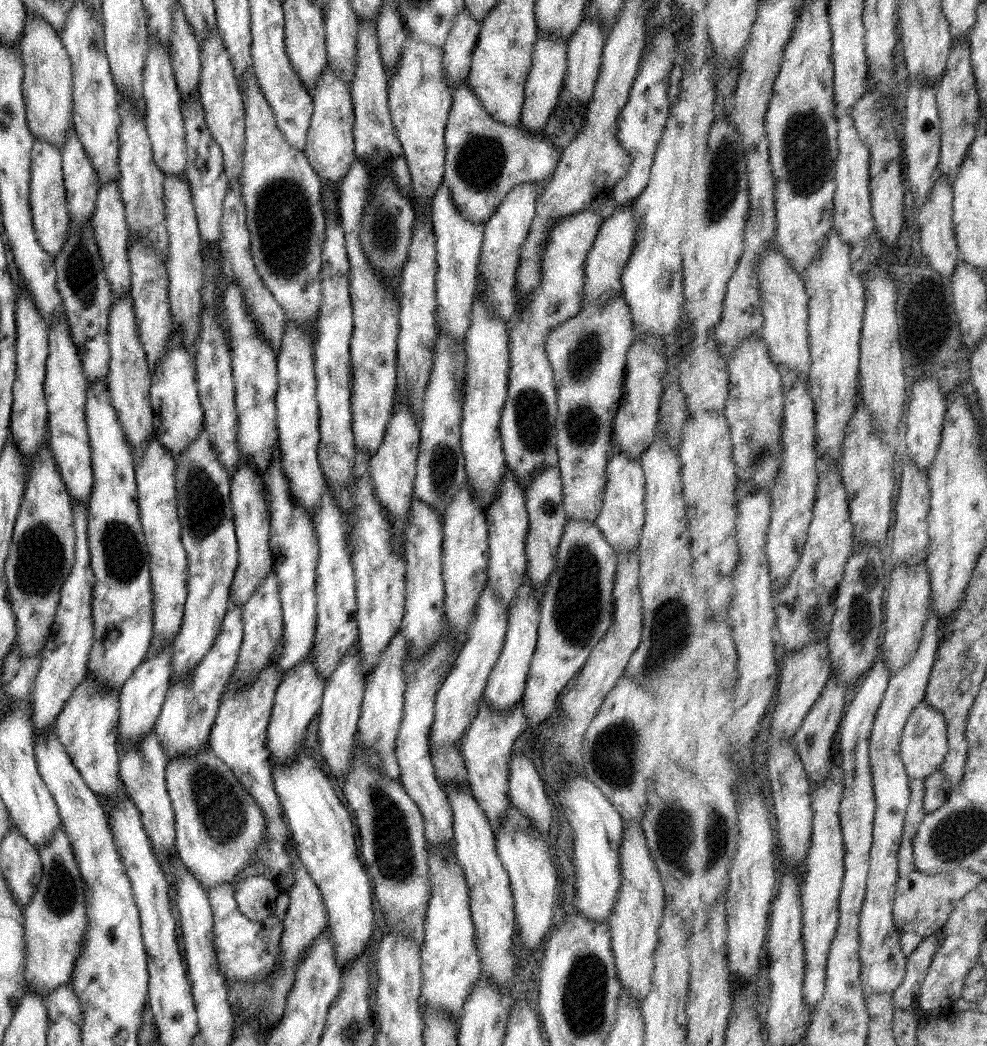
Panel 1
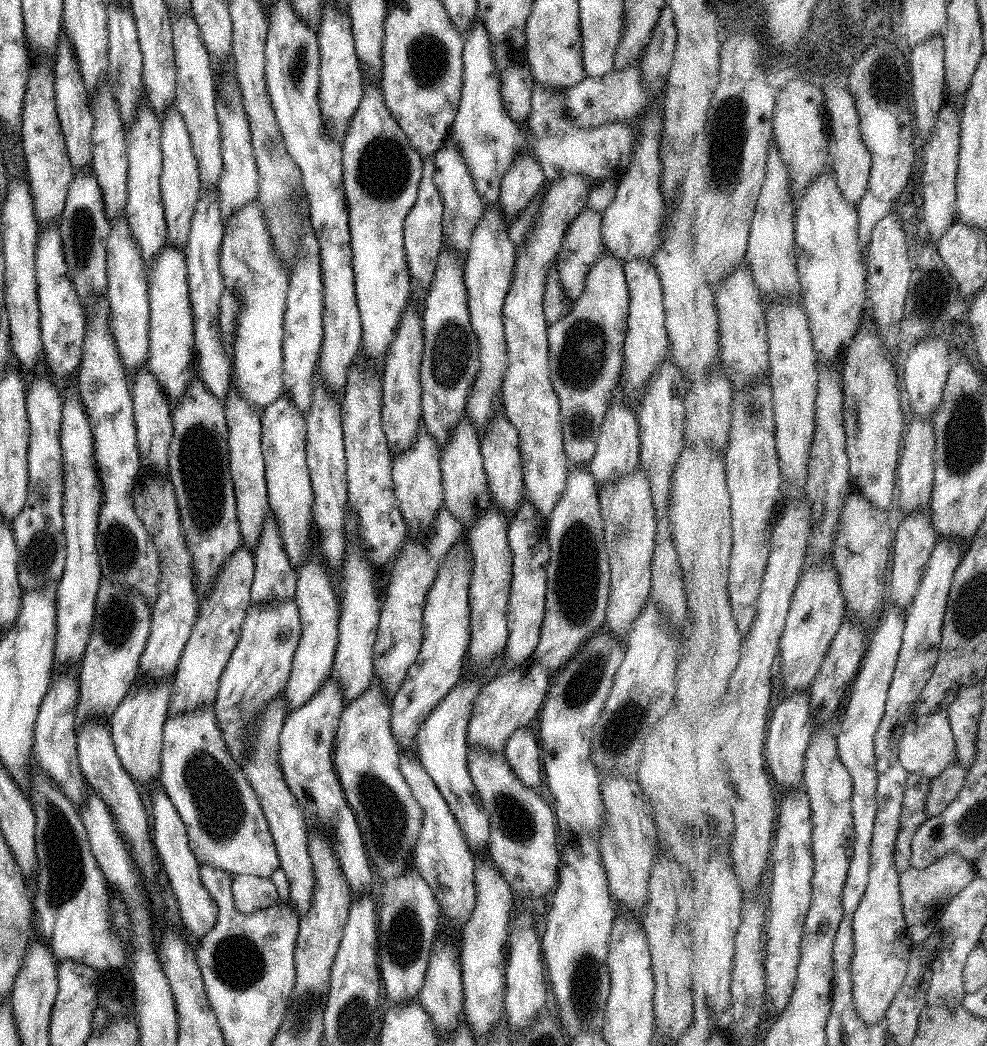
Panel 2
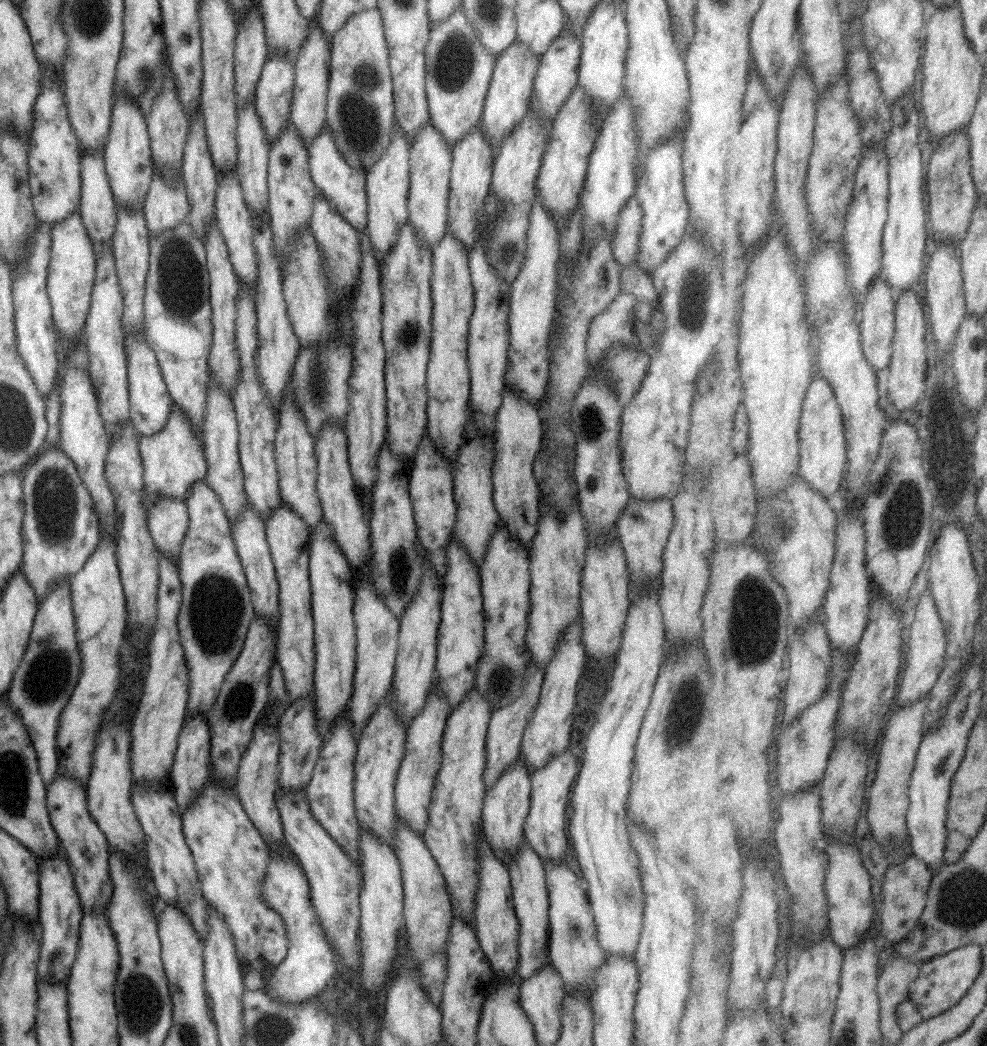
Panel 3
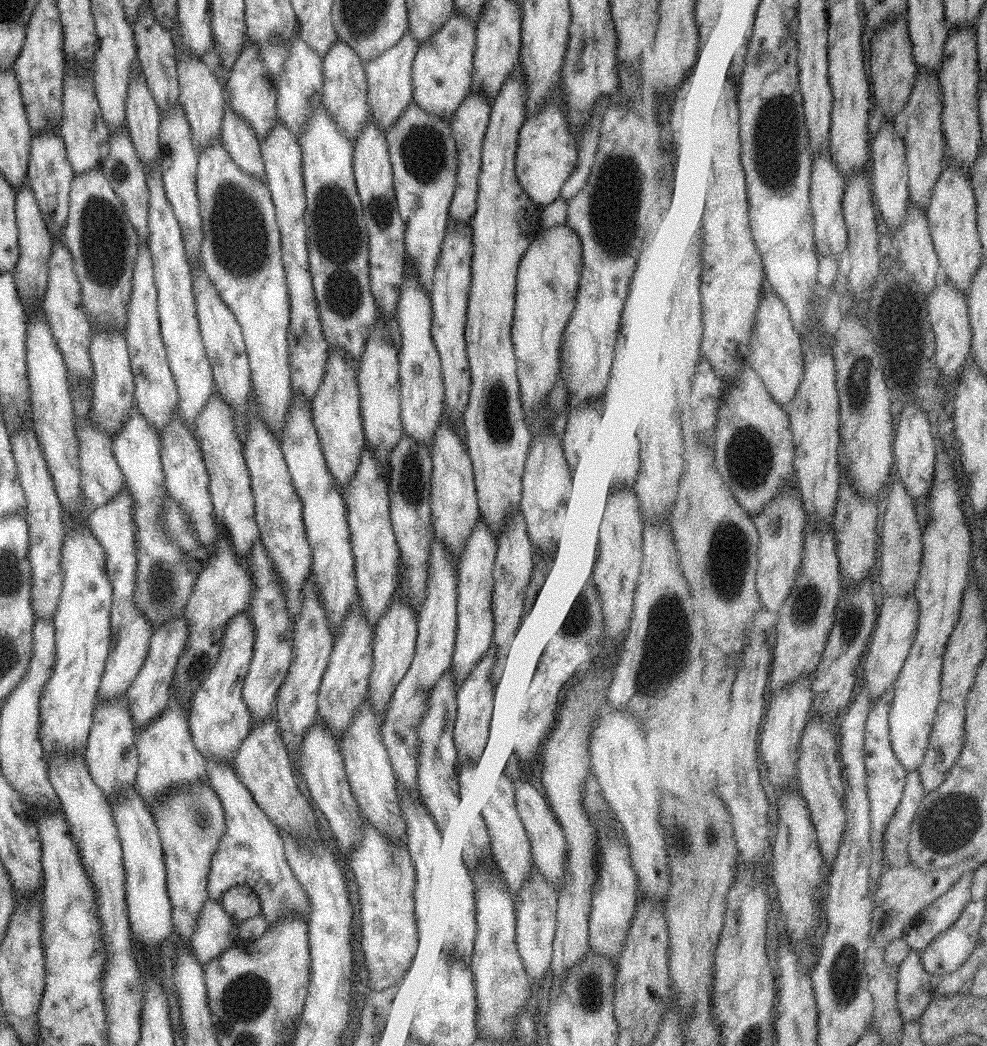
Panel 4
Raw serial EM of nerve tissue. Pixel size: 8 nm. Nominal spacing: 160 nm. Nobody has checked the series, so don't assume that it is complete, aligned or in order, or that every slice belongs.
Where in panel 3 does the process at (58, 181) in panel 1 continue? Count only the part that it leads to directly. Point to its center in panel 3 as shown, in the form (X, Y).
(70, 278)

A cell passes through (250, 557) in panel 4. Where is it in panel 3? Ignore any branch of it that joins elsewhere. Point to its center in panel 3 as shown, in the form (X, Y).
(299, 743)

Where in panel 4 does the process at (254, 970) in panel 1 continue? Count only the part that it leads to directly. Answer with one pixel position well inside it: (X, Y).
(215, 932)

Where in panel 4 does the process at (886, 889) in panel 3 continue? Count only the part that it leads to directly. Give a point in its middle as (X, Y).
(897, 836)

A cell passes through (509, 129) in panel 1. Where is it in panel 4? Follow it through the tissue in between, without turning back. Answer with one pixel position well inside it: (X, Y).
(422, 148)

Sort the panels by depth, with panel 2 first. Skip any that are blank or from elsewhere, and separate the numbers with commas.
2, 1, 4, 3

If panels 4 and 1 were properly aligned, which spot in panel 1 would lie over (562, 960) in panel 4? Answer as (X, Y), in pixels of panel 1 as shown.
(559, 968)

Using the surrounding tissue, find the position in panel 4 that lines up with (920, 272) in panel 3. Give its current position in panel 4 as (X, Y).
(865, 206)

